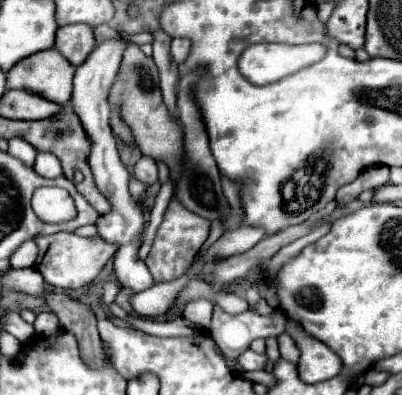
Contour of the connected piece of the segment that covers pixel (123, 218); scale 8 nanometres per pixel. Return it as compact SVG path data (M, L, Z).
M105 40L89 54L89 58L75 72L71 106L73 106L73 112L79 116L87 138L91 140L89 166L91 166L95 184L97 184L99 192L111 202L111 212L103 214L97 220L99 236L105 238L107 242L119 244L119 250L115 254L115 278L119 280L119 284L129 286L135 292L141 292L141 290L147 290L147 288L151 288L155 284L147 264L143 260L139 260L139 256L137 256L139 246L141 246L139 238L141 238L145 220L143 220L141 206L129 194L129 172L123 166L123 162L119 160L117 140L115 140L113 130L109 126L111 110L113 110L113 106L109 104L109 90L111 90L111 86L115 82L115 76L119 72L119 62L121 62L123 50L125 50L125 42L121 42L121 40Z

